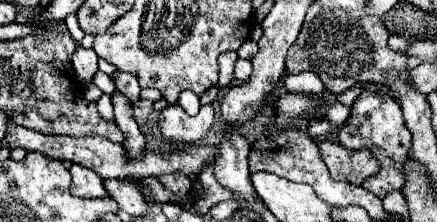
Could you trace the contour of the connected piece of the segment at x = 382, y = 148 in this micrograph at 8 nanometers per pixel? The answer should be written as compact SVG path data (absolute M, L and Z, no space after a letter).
M363 91L355 99L355 103L351 105L351 115L349 115L345 127L339 129L337 143L341 143L343 147L347 147L351 151L365 147L377 157L381 169L375 177L369 177L363 181L365 189L375 193L379 199L383 199L391 191L401 189L401 183L403 183L401 167L403 167L403 161L407 159L409 149L411 149L411 135L409 135L409 129L405 127L401 107L393 97L389 97L389 95L379 97L379 95L373 95L369 91Z

